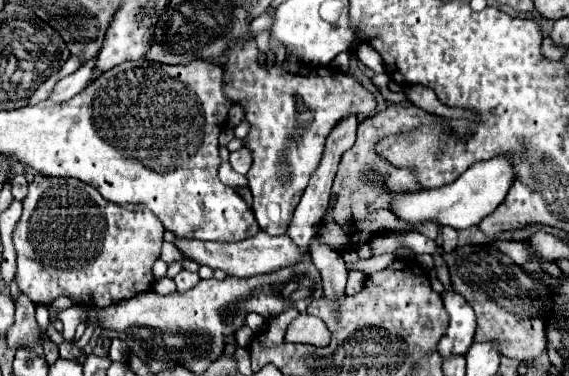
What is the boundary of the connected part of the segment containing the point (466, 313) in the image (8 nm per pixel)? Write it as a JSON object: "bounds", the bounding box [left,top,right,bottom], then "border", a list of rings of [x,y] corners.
{"bounds":[439,290,475,358],"border":[[[445,290],[441,298],[449,314],[449,328],[439,340],[439,352],[443,358],[451,354],[465,354],[475,336],[475,312],[471,304],[455,290]]]}

